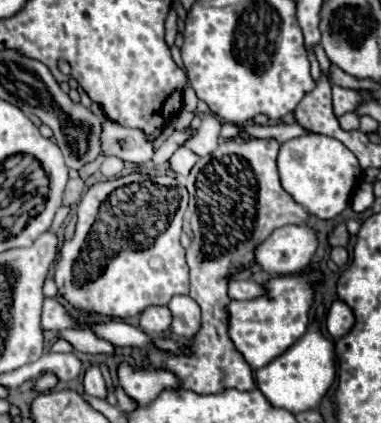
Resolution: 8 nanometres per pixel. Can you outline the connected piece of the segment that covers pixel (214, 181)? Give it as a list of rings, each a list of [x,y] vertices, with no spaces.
[[[228,139],[220,141],[218,149],[206,157],[200,157],[194,169],[186,179],[186,187],[190,193],[190,225],[194,231],[194,239],[186,249],[186,261],[190,265],[190,297],[202,307],[202,325],[200,331],[190,339],[184,341],[190,353],[168,353],[158,347],[148,347],[148,357],[144,359],[144,369],[164,369],[178,377],[180,387],[196,391],[196,393],[220,393],[224,389],[238,389],[250,391],[254,389],[254,377],[250,365],[244,361],[240,351],[236,351],[230,335],[228,335],[228,279],[232,273],[242,271],[254,265],[254,249],[264,243],[274,229],[284,225],[302,225],[308,221],[308,211],[294,203],[294,199],[282,189],[280,177],[276,171],[276,157],[278,157],[280,143],[276,139]]]

